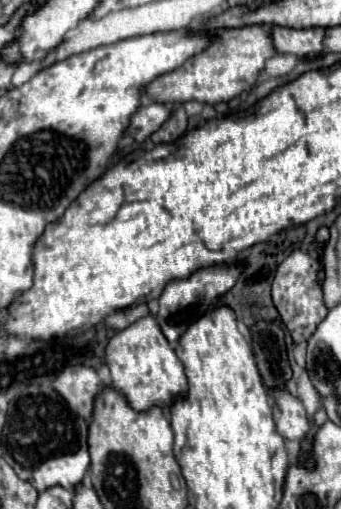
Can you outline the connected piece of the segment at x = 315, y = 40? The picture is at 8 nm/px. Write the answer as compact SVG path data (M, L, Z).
M271 27L269 31L275 51L277 53L291 53L291 55L319 55L321 53L321 41L325 35L325 29L321 27L309 27L309 29L291 29L291 27Z

